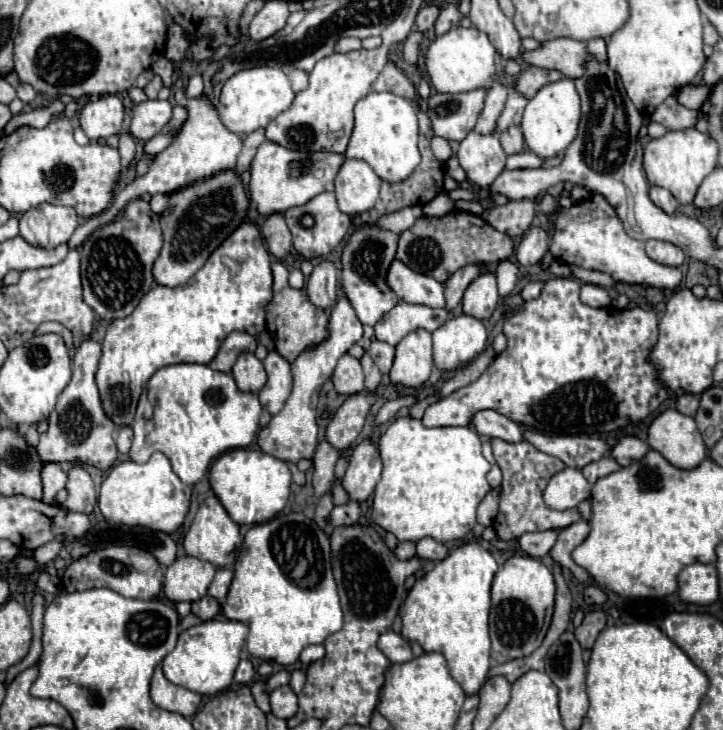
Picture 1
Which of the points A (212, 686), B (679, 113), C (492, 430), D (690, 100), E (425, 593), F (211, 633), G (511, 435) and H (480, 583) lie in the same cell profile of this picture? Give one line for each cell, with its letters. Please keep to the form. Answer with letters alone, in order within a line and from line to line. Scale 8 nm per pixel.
A F
B
C G
D
E H

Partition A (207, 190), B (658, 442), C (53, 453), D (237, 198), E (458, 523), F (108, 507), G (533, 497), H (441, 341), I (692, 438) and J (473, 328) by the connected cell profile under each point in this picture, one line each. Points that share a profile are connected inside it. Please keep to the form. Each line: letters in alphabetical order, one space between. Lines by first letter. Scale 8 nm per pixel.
A D
B I
C
E
F
G
H J

